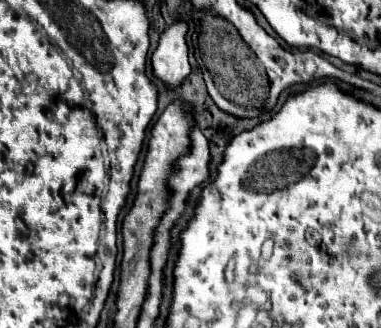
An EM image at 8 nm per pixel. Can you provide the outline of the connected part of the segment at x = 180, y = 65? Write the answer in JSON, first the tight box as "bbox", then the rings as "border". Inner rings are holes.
{"bbox":[151,20,191,86],"border":[[[185,20],[169,24],[159,38],[157,50],[153,52],[153,58],[151,58],[153,72],[167,86],[179,86],[183,82],[183,78],[191,72],[189,62],[187,62],[189,48],[185,42],[187,30],[189,30],[189,26]]]}

